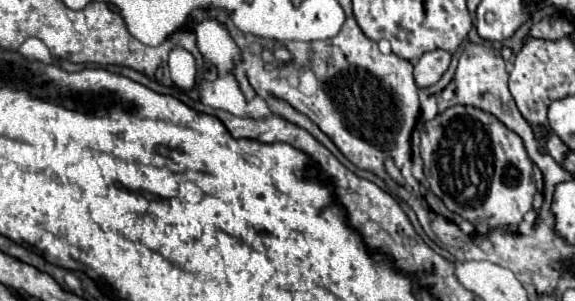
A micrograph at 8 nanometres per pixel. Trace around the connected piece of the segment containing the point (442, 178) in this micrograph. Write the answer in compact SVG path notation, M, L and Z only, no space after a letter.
M463 105L445 109L427 121L421 131L421 157L431 191L451 213L461 215L477 227L519 225L523 215L533 209L537 193L533 163L521 137L497 117L491 117L491 113Z

